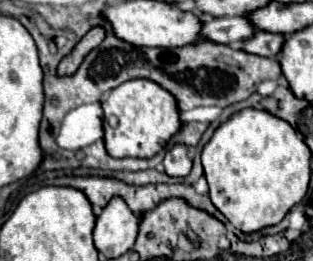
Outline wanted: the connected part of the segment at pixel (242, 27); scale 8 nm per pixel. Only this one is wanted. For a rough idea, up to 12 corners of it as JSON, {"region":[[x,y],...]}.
{"region":[[248,17],[208,19],[202,39],[236,43],[258,29]]}

